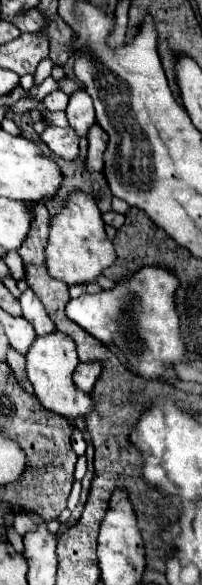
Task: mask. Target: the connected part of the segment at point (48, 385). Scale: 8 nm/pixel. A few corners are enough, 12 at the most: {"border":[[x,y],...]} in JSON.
{"border":[[64,332],[36,336],[26,374],[40,404],[66,418],[92,410],[76,390],[76,344]]}

